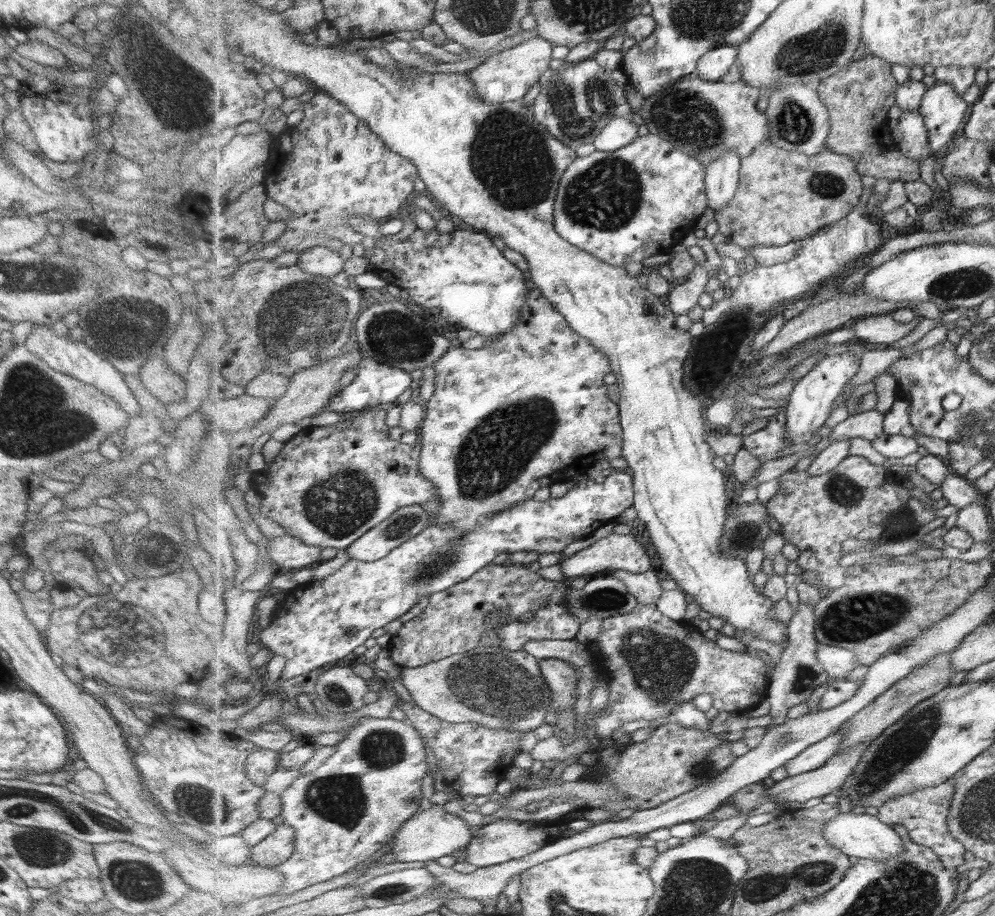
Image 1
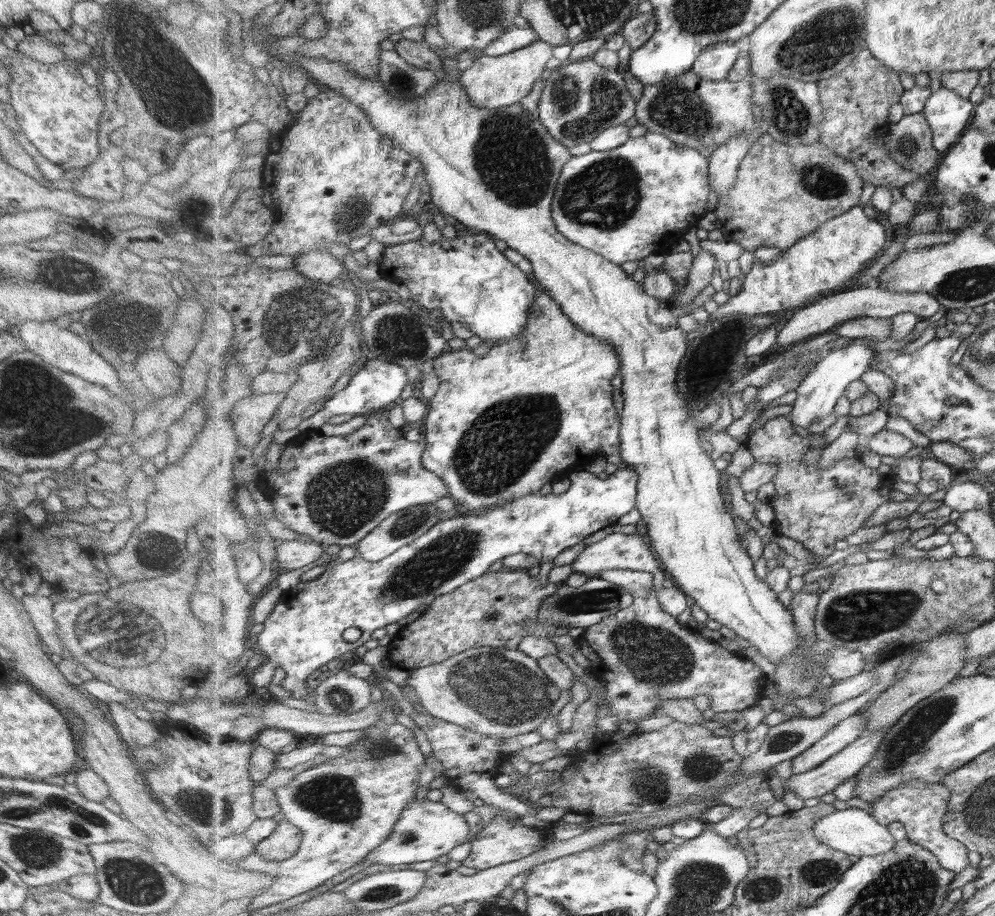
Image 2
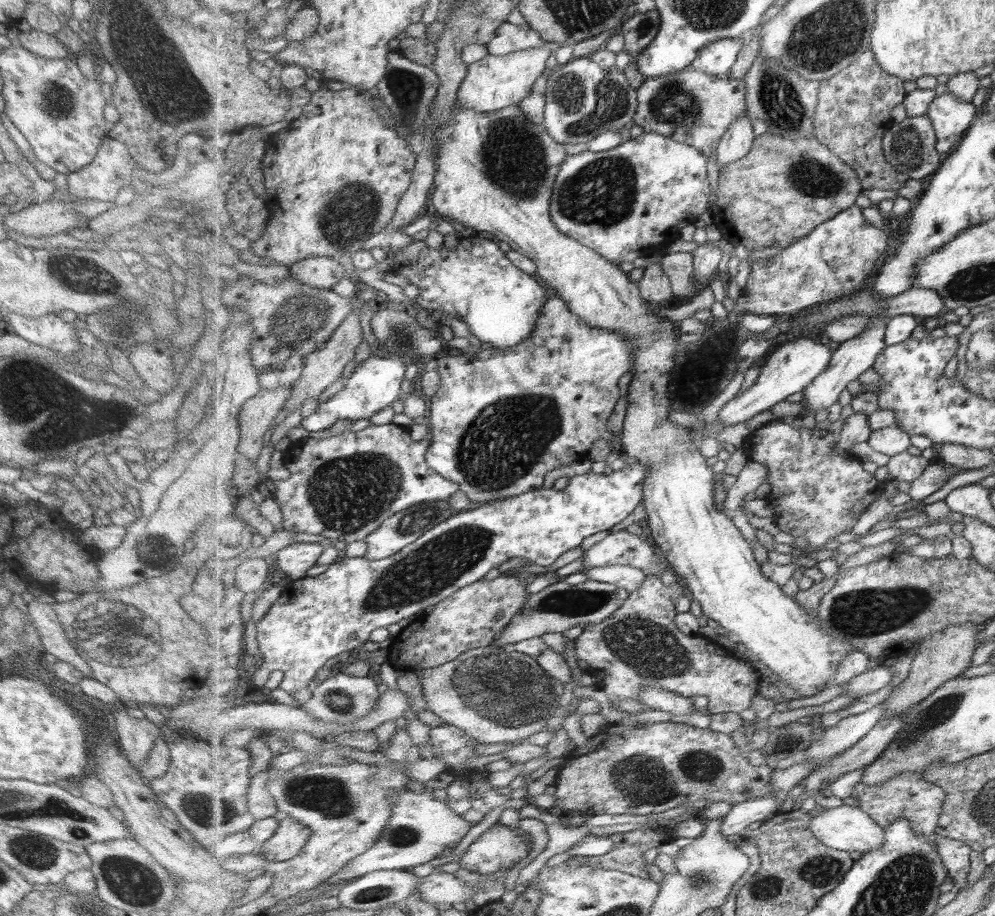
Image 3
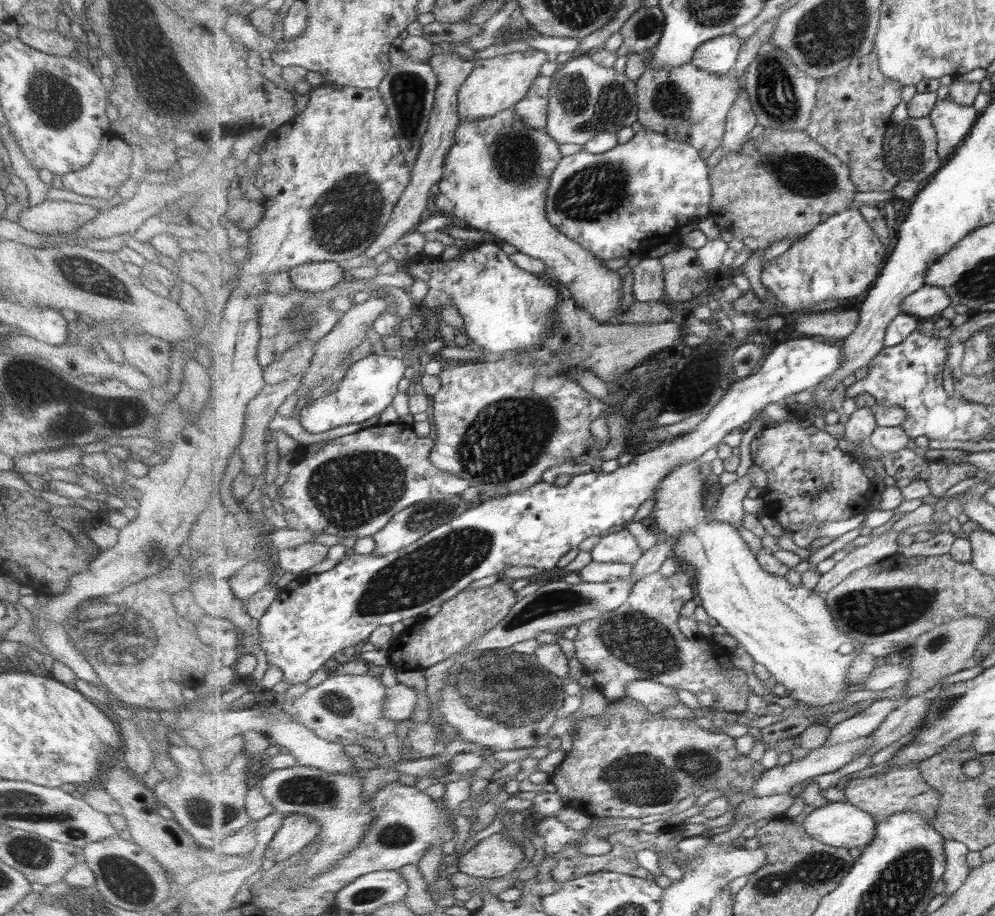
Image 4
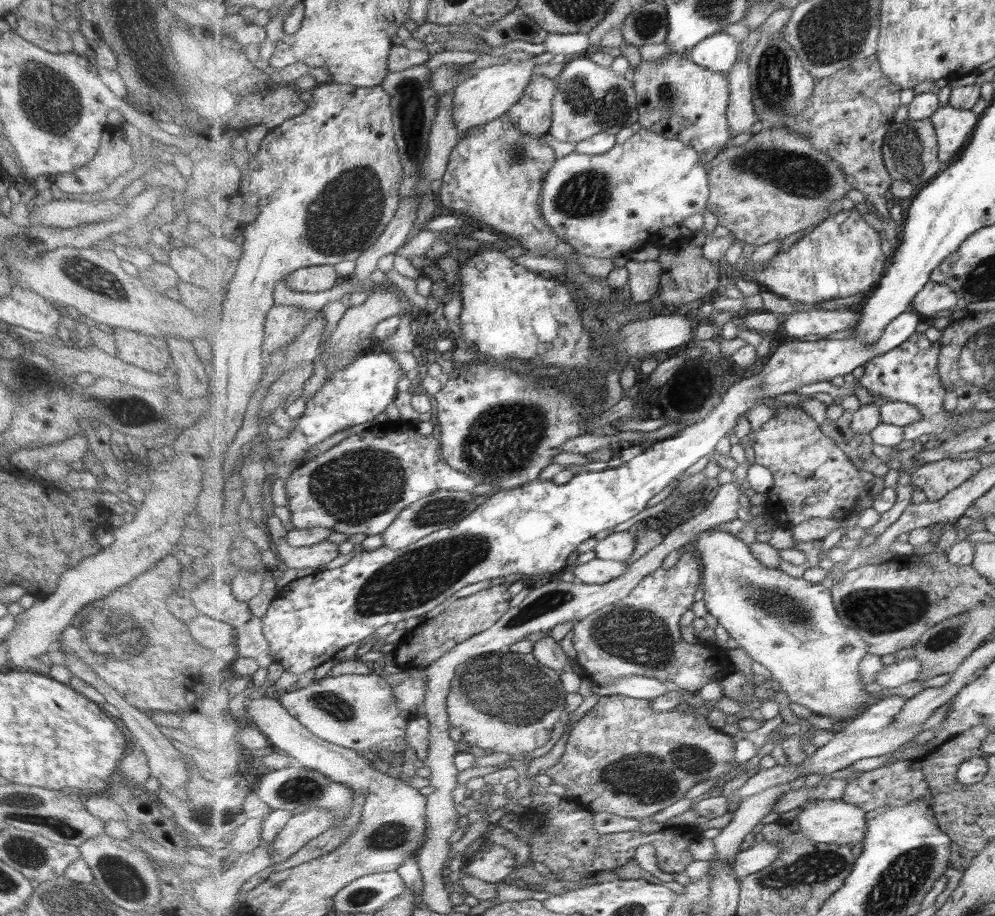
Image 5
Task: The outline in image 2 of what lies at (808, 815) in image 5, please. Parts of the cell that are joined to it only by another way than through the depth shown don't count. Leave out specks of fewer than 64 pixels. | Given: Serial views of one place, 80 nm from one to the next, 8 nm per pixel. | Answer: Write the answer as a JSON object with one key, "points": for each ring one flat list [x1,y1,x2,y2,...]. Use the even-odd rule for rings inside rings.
{"points":[[849,807,827,816,815,825,818,842,845,852,849,856,865,857,885,855,895,849,895,837,888,826,880,824,875,816,865,810]]}

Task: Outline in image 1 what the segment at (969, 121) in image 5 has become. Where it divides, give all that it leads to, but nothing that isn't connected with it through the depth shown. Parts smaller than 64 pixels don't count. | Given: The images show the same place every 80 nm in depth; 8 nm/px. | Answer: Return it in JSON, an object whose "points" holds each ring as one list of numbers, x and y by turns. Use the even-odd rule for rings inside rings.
{"points":[[937,81,935,86,928,87,928,91,924,94,923,103,921,103,920,114,925,118,924,121,928,128,931,152,937,152,948,146,945,144,953,142,965,128,971,112,972,104,965,102,952,84]]}

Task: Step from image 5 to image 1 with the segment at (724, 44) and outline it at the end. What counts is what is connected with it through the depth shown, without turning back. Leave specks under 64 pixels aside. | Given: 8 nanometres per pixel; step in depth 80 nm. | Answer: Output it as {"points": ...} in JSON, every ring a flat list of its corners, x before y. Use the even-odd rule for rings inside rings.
{"points":[[724,46,707,52,700,58,697,76,709,82,719,81,738,60,737,46]]}

